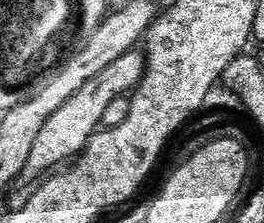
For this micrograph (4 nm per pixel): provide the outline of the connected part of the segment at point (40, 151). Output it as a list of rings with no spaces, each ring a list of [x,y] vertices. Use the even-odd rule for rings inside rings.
[[[136,50],[121,54],[117,62],[105,66],[101,74],[85,82],[85,86],[81,86],[81,90],[77,90],[77,94],[73,94],[73,98],[69,98],[69,102],[65,102],[65,106],[61,106],[61,110],[57,110],[57,114],[53,114],[53,118],[49,118],[45,126],[41,126],[41,134],[37,134],[33,150],[29,154],[26,175],[42,177],[74,161],[79,153],[87,149],[87,143],[94,138],[96,132],[100,131],[109,102],[113,102],[119,96],[134,93],[139,83],[143,81],[143,73],[146,71],[147,61],[144,53]]]

